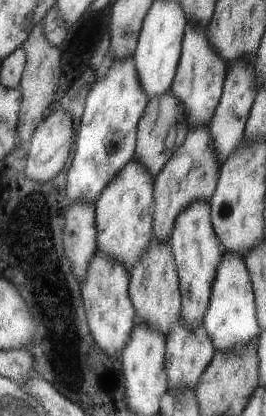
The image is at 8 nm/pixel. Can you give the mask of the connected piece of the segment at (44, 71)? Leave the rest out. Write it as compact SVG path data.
M42 22L34 27L34 31L30 34L29 40L22 46L22 50L26 55L26 68L20 83L19 89L22 91L22 111L18 114L18 144L29 143L33 130L37 126L37 120L41 120L41 116L45 114L45 110L49 108L53 94L59 86L59 78L61 78L61 66L59 66L59 52L57 48L53 48L53 44L45 38Z

